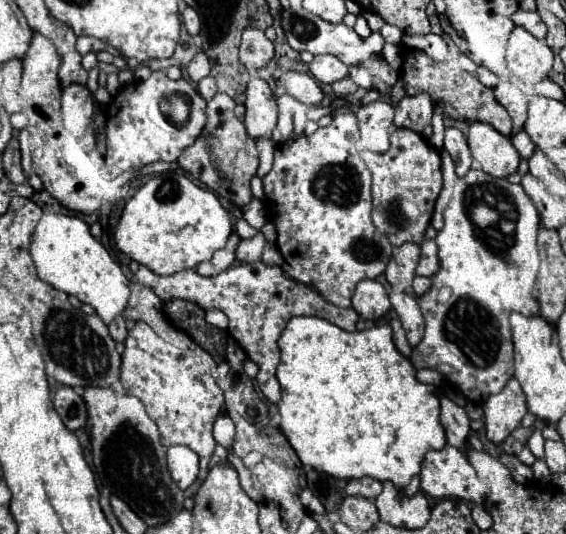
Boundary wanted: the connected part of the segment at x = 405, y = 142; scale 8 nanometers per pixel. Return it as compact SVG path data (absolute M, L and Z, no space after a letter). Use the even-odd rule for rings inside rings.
M396 129L392 133L392 145L386 153L376 153L373 151L360 151L360 157L364 159L366 167L370 169L370 179L372 179L371 191L374 211L372 211L372 221L376 225L378 231L386 233L390 237L390 241L394 245L400 245L404 241L412 241L412 243L422 243L424 233L430 225L430 217L432 217L432 209L434 209L434 201L437 200L440 191L442 191L442 171L440 171L440 153L438 149L434 149L432 145L428 145L428 141L412 131L412 129ZM412 203L416 205L414 213L408 213L404 207Z

